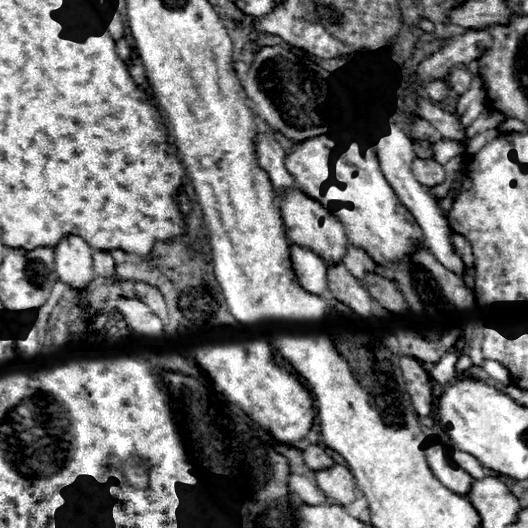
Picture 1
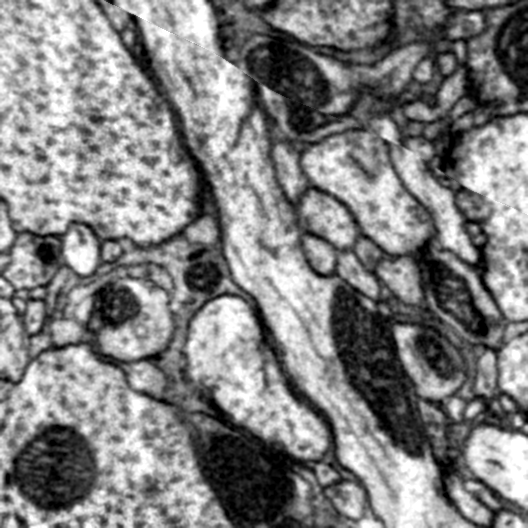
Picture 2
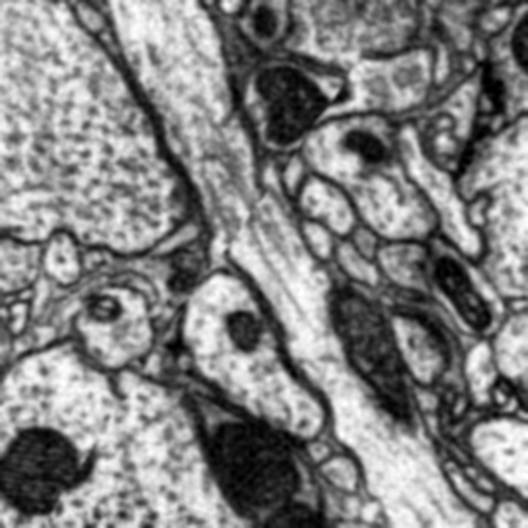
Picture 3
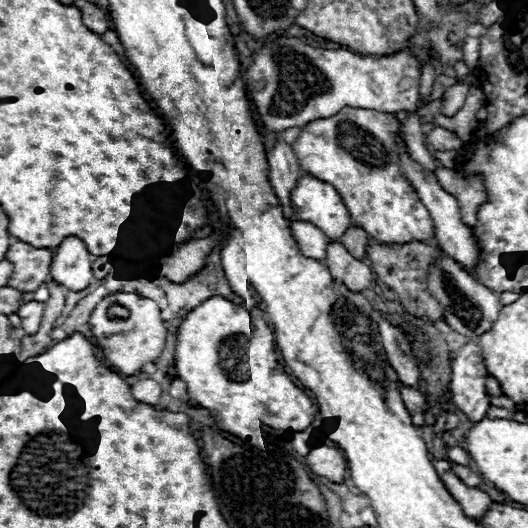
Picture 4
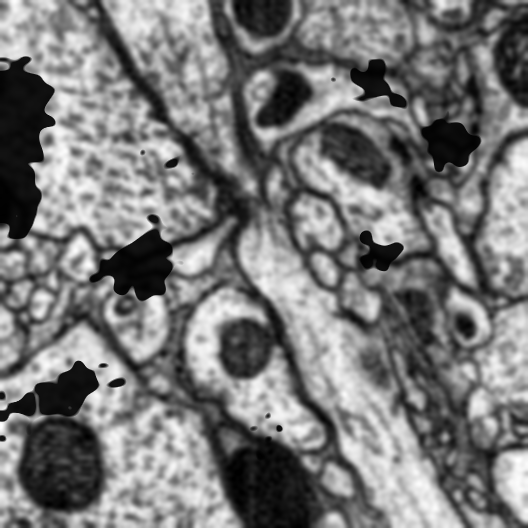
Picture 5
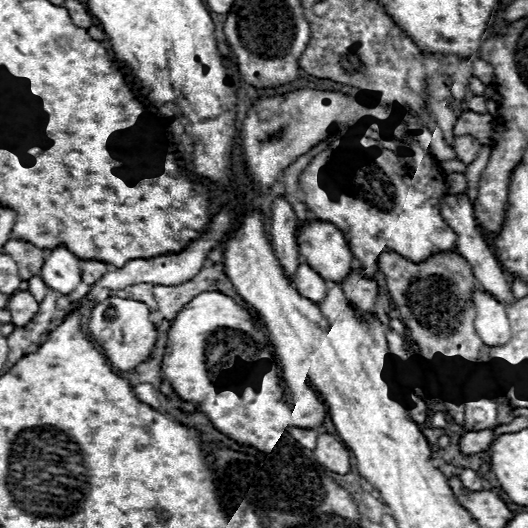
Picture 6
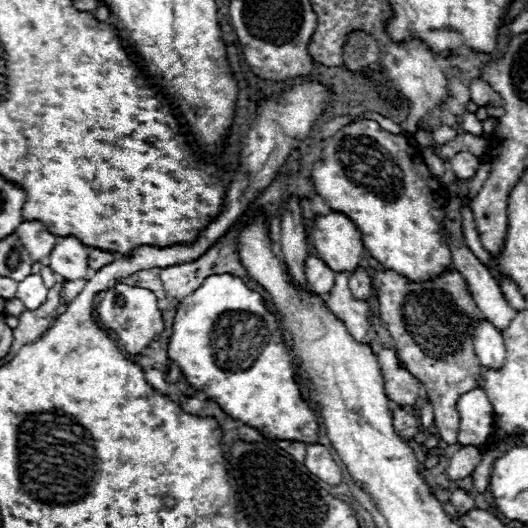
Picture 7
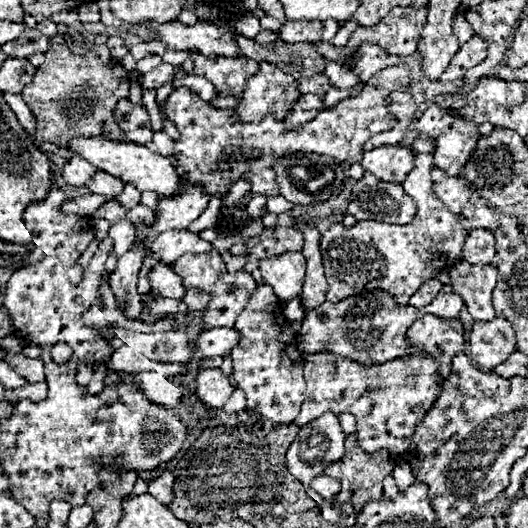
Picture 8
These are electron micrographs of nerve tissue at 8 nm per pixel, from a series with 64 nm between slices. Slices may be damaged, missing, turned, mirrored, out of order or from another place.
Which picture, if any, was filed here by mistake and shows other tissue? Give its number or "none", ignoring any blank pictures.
8

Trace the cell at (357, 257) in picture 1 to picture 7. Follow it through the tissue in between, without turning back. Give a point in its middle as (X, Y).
(361, 283)

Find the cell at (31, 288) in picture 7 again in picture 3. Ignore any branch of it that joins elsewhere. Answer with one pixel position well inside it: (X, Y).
(19, 311)

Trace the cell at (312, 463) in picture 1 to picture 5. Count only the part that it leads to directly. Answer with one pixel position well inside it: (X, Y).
(313, 462)

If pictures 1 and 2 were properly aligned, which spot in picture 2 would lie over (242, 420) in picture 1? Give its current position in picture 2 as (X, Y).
(256, 446)

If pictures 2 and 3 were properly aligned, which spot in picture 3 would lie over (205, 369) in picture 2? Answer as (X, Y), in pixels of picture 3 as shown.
(202, 350)

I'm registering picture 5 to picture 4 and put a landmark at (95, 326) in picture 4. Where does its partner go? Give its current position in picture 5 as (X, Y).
(102, 317)

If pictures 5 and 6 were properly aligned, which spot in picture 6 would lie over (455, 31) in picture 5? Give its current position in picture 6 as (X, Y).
(458, 53)

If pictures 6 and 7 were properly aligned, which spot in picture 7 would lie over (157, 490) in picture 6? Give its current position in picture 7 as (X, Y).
(164, 475)

